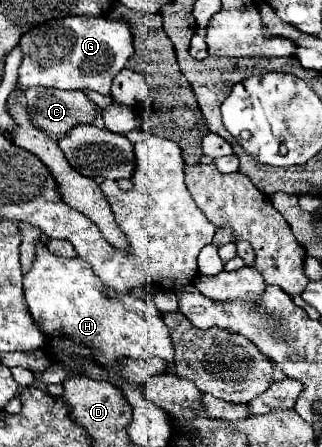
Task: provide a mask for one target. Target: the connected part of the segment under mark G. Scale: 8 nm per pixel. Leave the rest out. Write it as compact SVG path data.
M66 16L40 24L22 36L18 46L22 48L24 58L18 68L16 94L34 86L60 90L88 88L100 94L110 94L114 76L124 68L126 60L134 52L129 26L118 20L90 16Z

